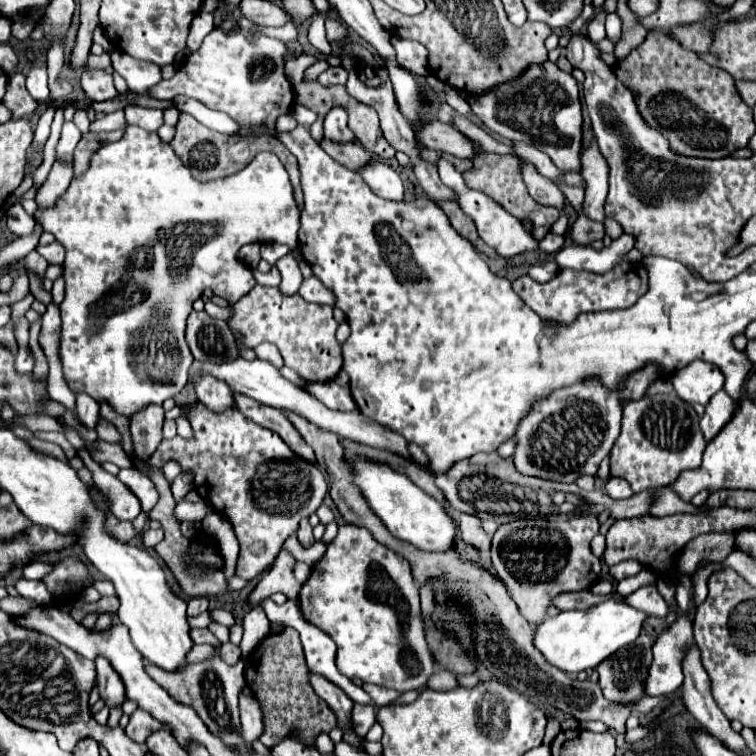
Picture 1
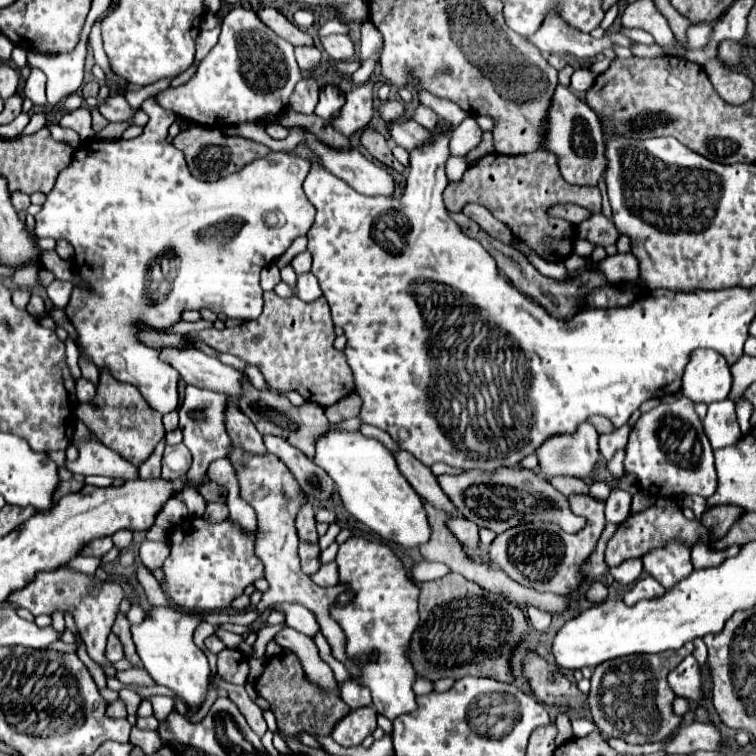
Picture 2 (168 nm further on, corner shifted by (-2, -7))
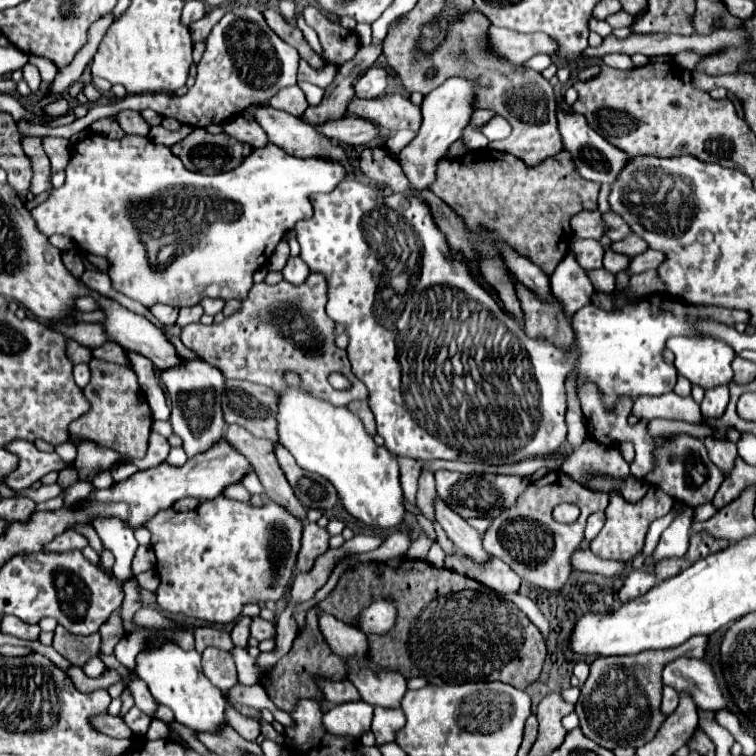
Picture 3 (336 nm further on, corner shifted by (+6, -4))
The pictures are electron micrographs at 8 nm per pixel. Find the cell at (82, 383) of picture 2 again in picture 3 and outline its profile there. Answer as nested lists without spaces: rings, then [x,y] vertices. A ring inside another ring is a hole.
[[[80,363],[80,365],[74,367],[74,381],[76,381],[78,387],[86,387],[88,385],[88,381],[90,381],[90,369],[88,369],[88,365]]]

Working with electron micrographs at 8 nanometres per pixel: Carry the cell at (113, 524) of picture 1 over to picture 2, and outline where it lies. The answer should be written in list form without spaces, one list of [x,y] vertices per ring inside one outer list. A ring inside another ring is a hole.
[[[96,538],[96,540],[88,542],[88,544],[80,550],[80,556],[88,554],[88,556],[98,556],[98,558],[102,558],[110,548],[112,548],[112,538]]]

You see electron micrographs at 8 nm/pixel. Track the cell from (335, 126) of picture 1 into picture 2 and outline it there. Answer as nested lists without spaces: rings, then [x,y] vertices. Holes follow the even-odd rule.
[[[366,82],[360,86],[354,86],[346,94],[346,104],[340,110],[340,118],[334,120],[336,130],[350,136],[356,130],[364,128],[374,116],[374,82]]]

